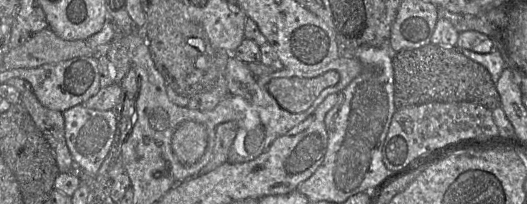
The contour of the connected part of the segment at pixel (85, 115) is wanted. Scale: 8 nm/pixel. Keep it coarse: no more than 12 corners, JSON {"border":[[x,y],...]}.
{"border":[[114,110],[63,112],[76,169],[96,176],[116,129]]}

